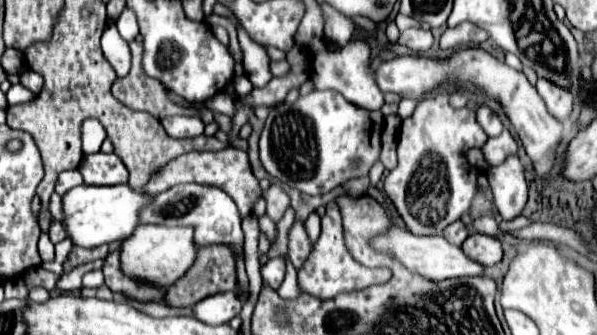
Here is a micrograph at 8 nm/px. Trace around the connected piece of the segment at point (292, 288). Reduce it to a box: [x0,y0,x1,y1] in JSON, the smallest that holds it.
[276,255,300,299]

